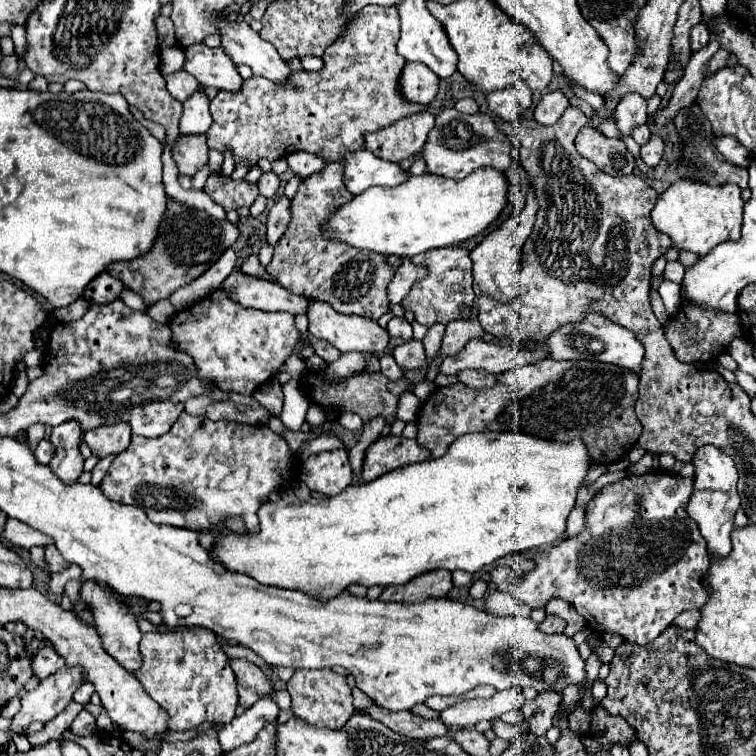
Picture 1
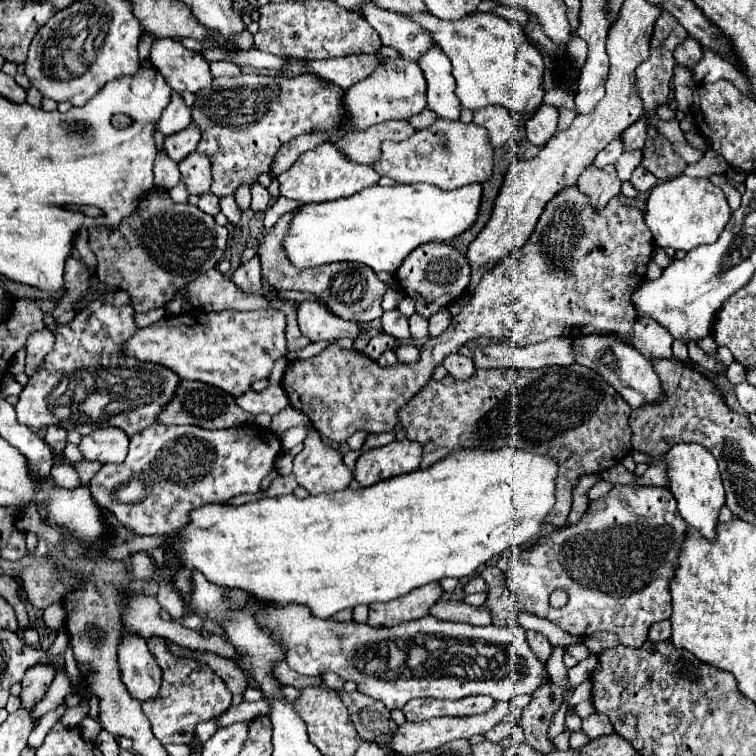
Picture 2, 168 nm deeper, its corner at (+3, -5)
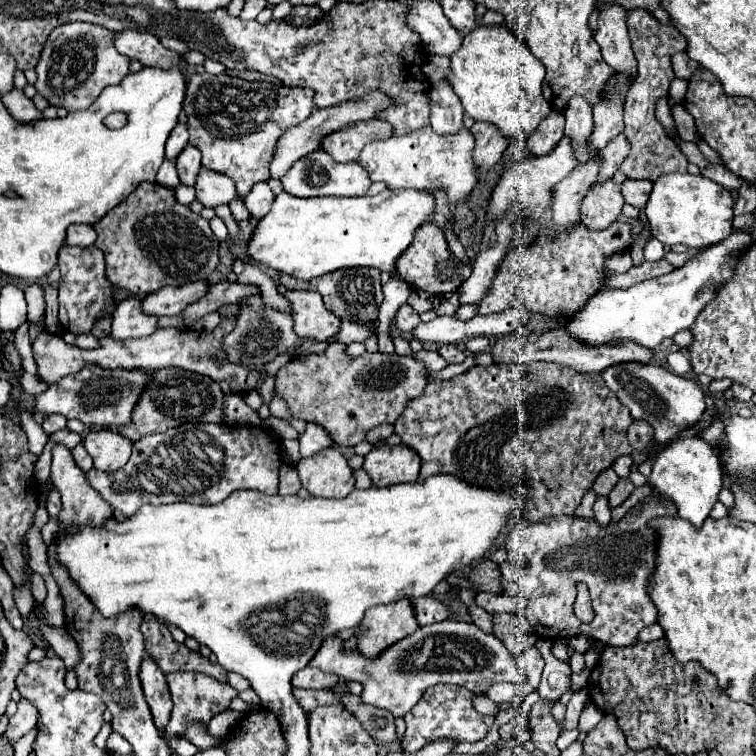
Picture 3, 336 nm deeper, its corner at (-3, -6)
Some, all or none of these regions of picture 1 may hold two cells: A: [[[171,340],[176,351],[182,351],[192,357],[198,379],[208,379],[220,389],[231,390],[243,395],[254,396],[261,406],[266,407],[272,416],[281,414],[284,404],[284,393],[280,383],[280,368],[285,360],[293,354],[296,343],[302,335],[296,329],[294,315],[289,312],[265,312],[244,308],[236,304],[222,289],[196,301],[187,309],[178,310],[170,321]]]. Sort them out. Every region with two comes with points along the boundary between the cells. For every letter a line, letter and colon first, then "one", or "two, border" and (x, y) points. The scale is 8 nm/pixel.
A: two, border (278, 376), (275, 375), (264, 382), (252, 395)

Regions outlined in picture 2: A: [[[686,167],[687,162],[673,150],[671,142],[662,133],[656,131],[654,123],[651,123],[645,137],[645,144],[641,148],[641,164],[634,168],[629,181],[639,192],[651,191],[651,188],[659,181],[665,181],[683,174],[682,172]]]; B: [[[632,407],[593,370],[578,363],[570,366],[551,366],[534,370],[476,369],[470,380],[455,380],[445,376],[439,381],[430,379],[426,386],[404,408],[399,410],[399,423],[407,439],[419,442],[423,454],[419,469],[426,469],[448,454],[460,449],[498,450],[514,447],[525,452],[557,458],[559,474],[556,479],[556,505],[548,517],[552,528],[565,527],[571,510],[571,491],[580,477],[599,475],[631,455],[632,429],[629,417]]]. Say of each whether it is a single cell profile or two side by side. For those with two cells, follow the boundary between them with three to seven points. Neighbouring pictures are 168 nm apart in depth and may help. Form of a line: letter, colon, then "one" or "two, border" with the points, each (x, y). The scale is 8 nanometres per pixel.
A: two, border (641, 162), (641, 165), (659, 180)
B: one

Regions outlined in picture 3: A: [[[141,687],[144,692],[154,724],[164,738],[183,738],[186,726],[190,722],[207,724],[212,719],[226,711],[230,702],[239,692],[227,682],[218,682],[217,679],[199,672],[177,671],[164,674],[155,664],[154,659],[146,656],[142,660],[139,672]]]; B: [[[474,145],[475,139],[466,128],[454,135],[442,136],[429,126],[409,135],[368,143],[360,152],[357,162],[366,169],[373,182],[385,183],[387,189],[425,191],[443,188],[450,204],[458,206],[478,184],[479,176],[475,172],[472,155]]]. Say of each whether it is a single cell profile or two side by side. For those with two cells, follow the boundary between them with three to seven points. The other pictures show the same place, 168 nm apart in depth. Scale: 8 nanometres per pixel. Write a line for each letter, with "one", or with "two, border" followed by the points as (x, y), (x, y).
A: two, border (166, 674), (165, 681), (172, 702), (170, 715), (165, 726), (165, 732), (169, 737)
B: one

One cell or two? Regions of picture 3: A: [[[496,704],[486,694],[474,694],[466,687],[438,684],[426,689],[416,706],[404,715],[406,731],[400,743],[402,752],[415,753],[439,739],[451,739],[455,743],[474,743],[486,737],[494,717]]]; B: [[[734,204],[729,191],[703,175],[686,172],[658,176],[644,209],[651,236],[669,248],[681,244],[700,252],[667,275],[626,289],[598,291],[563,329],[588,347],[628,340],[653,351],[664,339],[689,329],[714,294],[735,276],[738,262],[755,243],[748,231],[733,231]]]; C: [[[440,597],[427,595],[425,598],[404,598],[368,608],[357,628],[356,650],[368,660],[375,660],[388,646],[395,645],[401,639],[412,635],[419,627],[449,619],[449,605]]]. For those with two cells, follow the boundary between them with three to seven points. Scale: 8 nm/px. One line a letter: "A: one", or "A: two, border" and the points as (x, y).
A: two, border (476, 694), (471, 699), (473, 707), (482, 714), (490, 714), (493, 717)
B: two, border (733, 231), (719, 242), (711, 243), (699, 250)
C: two, border (412, 599), (412, 610), (419, 626)

